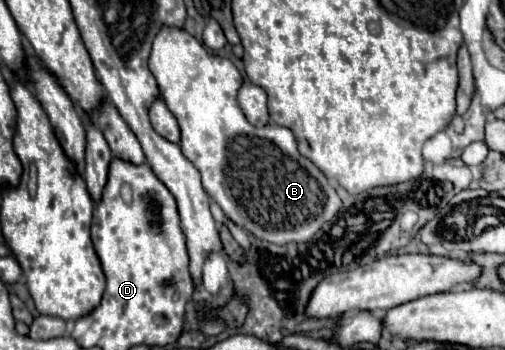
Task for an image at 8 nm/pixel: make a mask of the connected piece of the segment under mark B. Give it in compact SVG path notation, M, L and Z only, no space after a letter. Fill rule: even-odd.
M164 26L152 46L150 72L160 84L168 110L180 124L182 154L198 168L204 190L216 200L226 218L230 218L236 226L244 228L260 240L272 240L272 244L300 244L312 240L314 234L340 212L340 196L328 178L298 152L294 134L288 128L268 124L266 136L258 136L258 128L246 120L236 100L238 88L242 86L242 76L228 58L210 56L208 50L186 30Z

